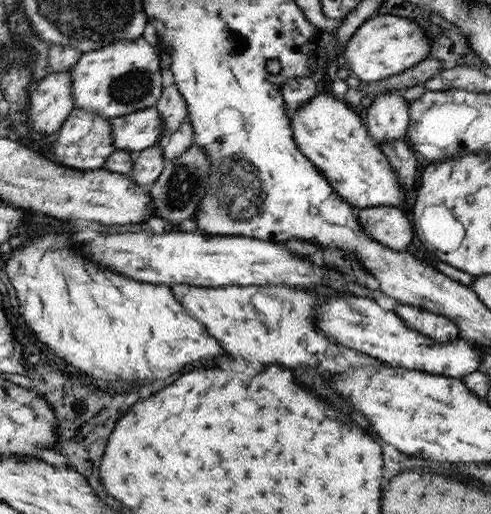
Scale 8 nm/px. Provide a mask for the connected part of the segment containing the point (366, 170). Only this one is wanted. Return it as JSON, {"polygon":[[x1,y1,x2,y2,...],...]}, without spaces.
{"polygon":[[318,93,302,103,296,111,288,111,292,130,299,149,328,178,332,189,338,191,344,201,356,209,377,206,400,207,406,204,408,192,404,192,396,170,382,148,376,146,368,134,367,125,352,111,343,99,328,93]]}

